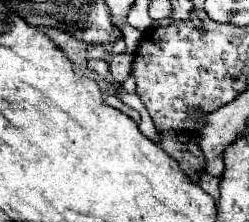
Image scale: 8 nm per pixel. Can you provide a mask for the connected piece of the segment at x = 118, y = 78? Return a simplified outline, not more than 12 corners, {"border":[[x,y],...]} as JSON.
{"border":[[114,55],[110,73],[116,83],[130,75],[134,55]]}

